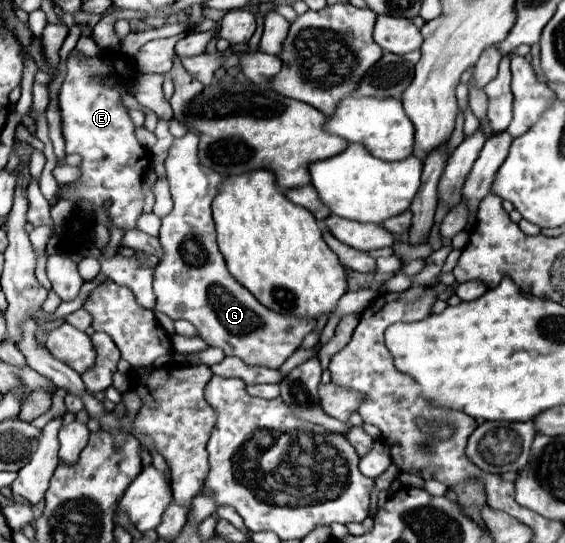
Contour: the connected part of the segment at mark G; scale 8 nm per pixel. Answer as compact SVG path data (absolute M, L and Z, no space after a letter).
M187 132L183 138L173 140L165 160L175 206L161 224L165 256L157 264L153 280L157 308L173 320L189 320L199 336L209 346L221 348L225 356L237 356L249 366L279 368L301 346L305 334L309 334L317 322L313 318L283 316L269 310L229 274L215 242L215 224L211 218L211 200L223 176L199 164L197 144L199 136Z

